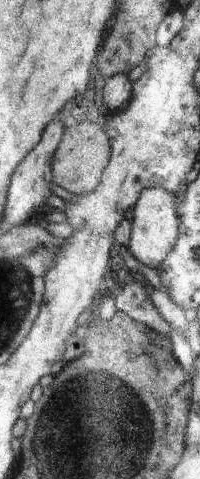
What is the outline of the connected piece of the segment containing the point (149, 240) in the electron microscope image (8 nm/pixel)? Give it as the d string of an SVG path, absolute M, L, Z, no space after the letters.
M153 185L143 191L138 205L134 208L133 230L129 244L132 254L143 264L149 266L164 264L167 256L174 251L182 226L181 204L181 195L171 192L163 185Z

